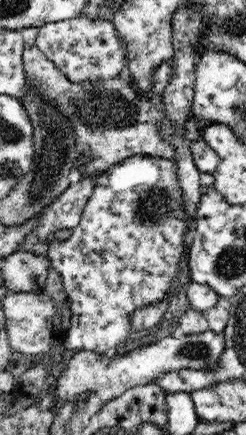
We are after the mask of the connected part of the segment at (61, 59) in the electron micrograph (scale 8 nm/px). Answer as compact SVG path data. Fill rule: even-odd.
M70 18L60 22L50 22L38 28L36 46L48 60L60 69L60 73L74 84L80 82L98 82L118 78L124 68L126 57L123 40L108 18L88 19Z

